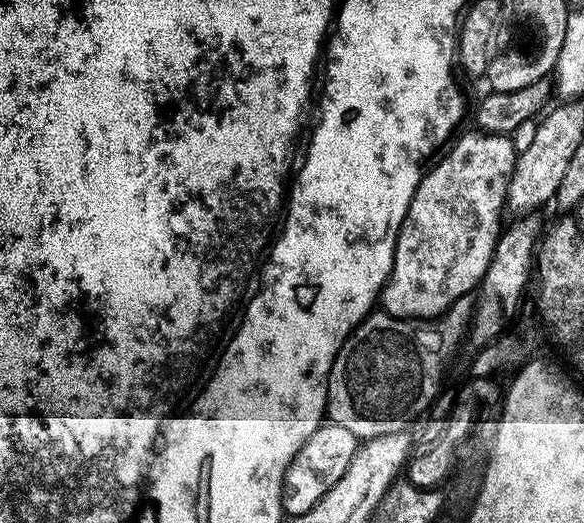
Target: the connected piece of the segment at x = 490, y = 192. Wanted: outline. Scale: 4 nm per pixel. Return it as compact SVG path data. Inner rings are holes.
M471 129L468 135L462 135L450 144L451 152L447 156L444 154L420 178L417 193L413 193L413 201L397 233L393 269L381 292L381 307L386 314L398 319L431 321L446 315L458 299L470 296L470 291L472 294L478 288L489 269L493 249L501 234L499 210L504 210L507 202L517 152L514 142L506 135L489 135L478 129Z

